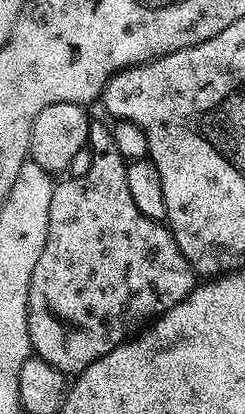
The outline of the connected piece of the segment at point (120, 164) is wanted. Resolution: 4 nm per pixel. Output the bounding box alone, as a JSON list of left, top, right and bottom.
[28,119,196,375]

